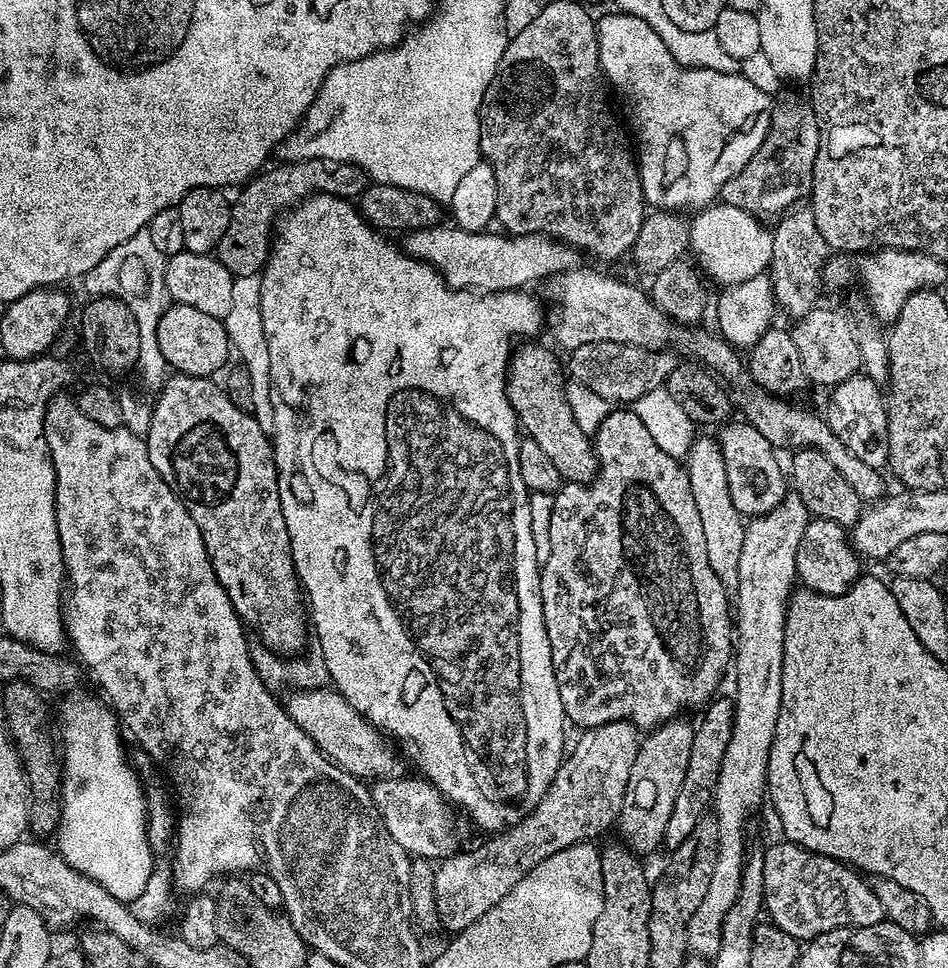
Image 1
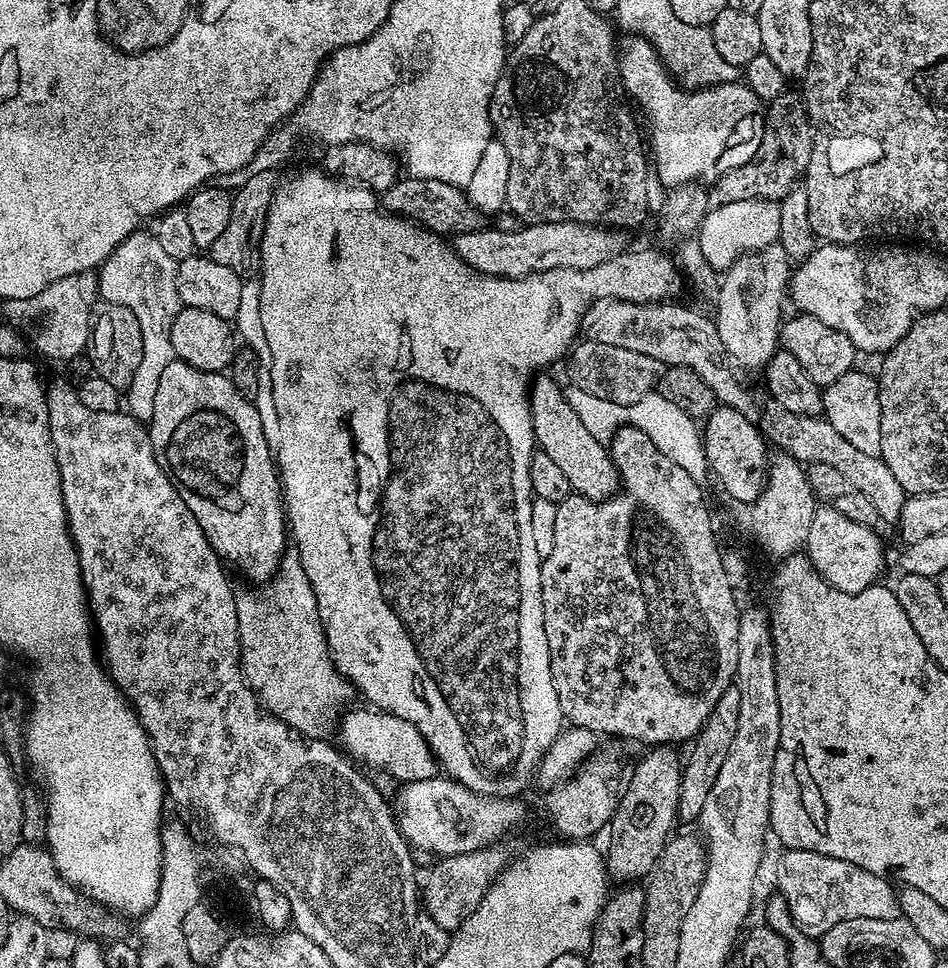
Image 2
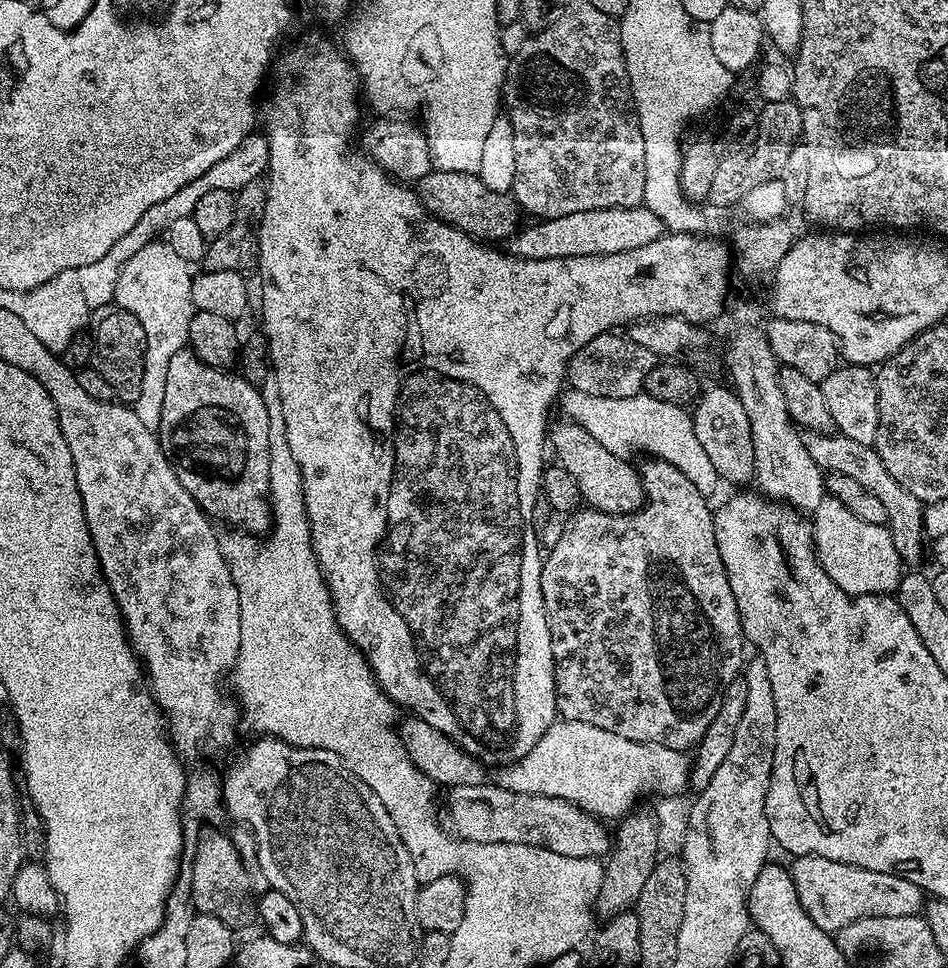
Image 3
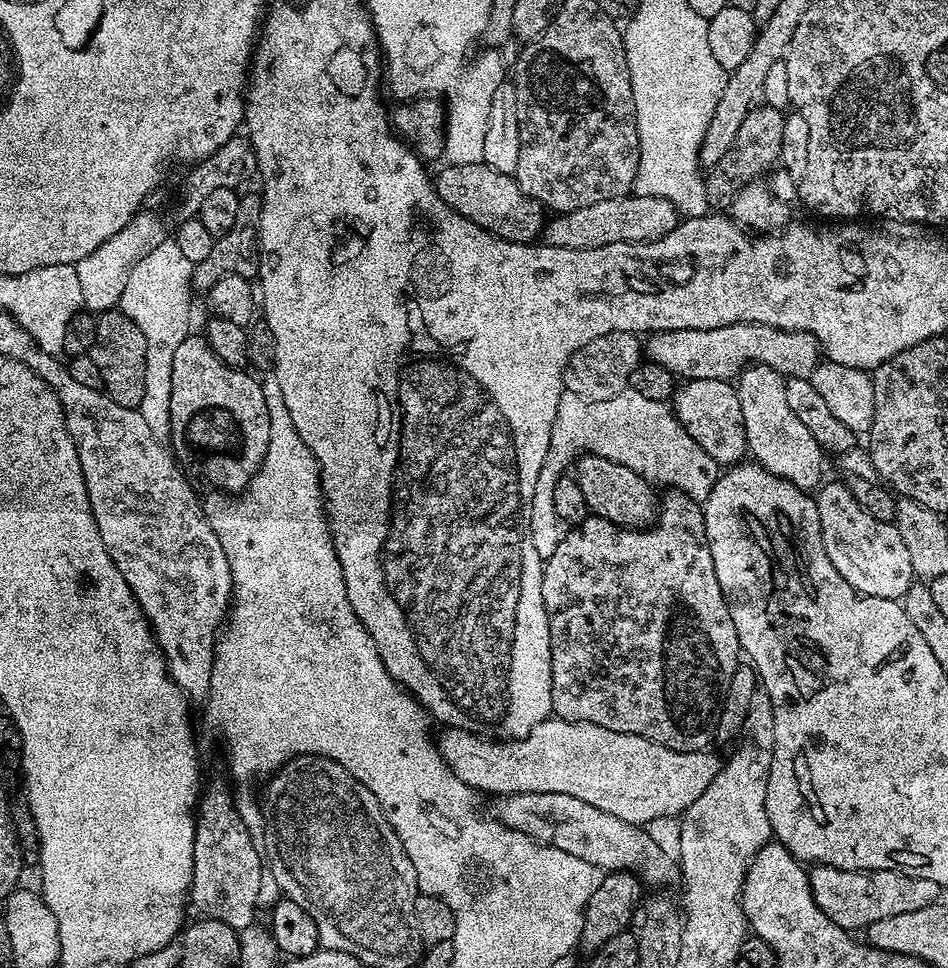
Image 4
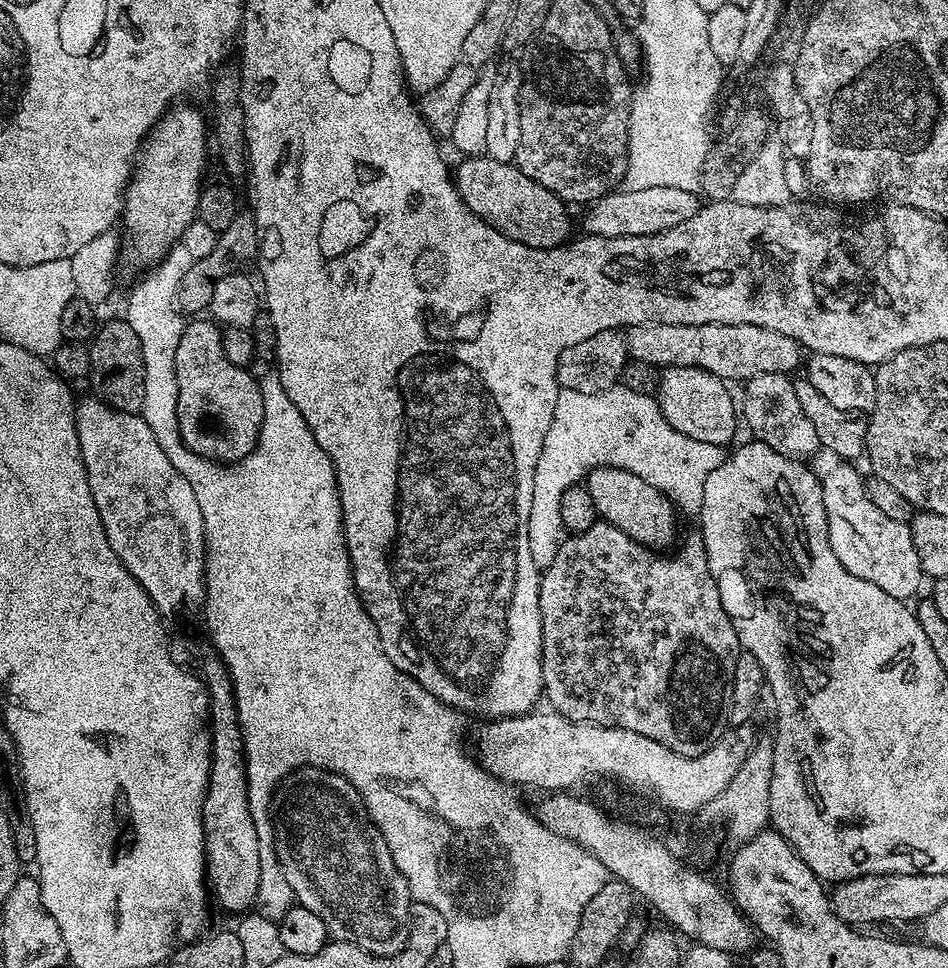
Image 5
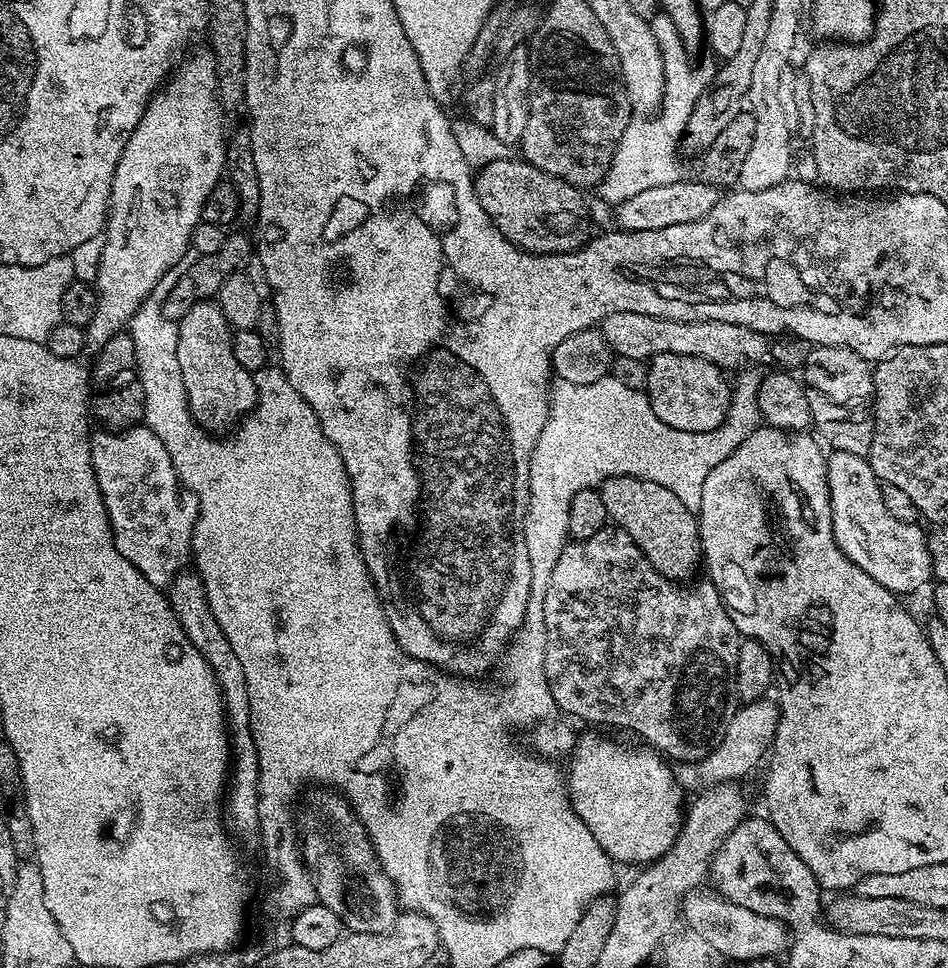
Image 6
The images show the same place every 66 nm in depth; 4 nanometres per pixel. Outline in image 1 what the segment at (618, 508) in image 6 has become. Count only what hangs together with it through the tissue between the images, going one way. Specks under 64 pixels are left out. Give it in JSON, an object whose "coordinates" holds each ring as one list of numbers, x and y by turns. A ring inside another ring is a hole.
{"coordinates":[[540,342,521,343,512,353,506,377,508,401,516,411,519,427,526,433,527,439,538,442,539,448,554,462,561,478,569,484,591,484,596,479,598,471,596,450,589,433,580,429,574,418,574,410,570,410,570,402,566,398,566,372,562,367,562,360,559,360,550,349,536,343]]}

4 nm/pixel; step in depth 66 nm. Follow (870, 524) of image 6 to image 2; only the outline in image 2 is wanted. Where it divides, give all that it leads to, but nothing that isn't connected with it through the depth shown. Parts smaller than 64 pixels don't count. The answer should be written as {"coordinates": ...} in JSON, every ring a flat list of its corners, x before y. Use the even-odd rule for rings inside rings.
{"coordinates":[[817,507,814,522,810,522,810,534,806,541,806,555,820,577,830,586,834,586,845,596,853,596,881,579,880,571,884,568,884,544,875,536,872,528,858,522,850,522,846,514,838,514,833,508]]}

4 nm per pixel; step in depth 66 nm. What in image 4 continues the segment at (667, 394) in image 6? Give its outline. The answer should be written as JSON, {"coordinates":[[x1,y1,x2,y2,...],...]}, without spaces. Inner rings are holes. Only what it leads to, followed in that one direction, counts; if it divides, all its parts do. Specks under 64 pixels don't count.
{"coordinates":[[720,379,685,381,673,393,672,409,690,438,710,454,717,466,731,466,745,459,748,452,745,423,733,383]]}

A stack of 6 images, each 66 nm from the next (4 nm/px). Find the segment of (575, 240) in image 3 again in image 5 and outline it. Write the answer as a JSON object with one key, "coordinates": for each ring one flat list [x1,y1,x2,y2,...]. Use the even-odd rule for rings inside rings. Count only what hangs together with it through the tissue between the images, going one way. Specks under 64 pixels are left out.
{"coordinates":[[655,187,634,190,613,190,600,200,592,201,584,216,583,231,589,236,640,237,673,229,681,222,692,218,700,207,697,193,678,187]]}

